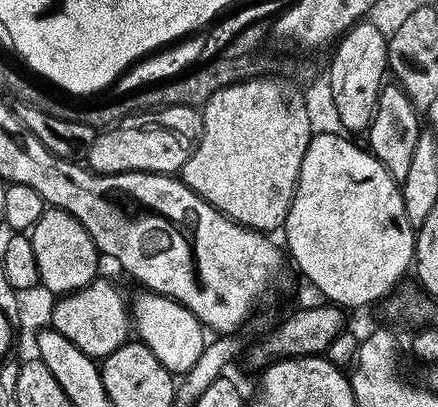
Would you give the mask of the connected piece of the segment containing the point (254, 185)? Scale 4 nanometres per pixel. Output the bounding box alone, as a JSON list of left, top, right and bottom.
[183,79,315,234]

